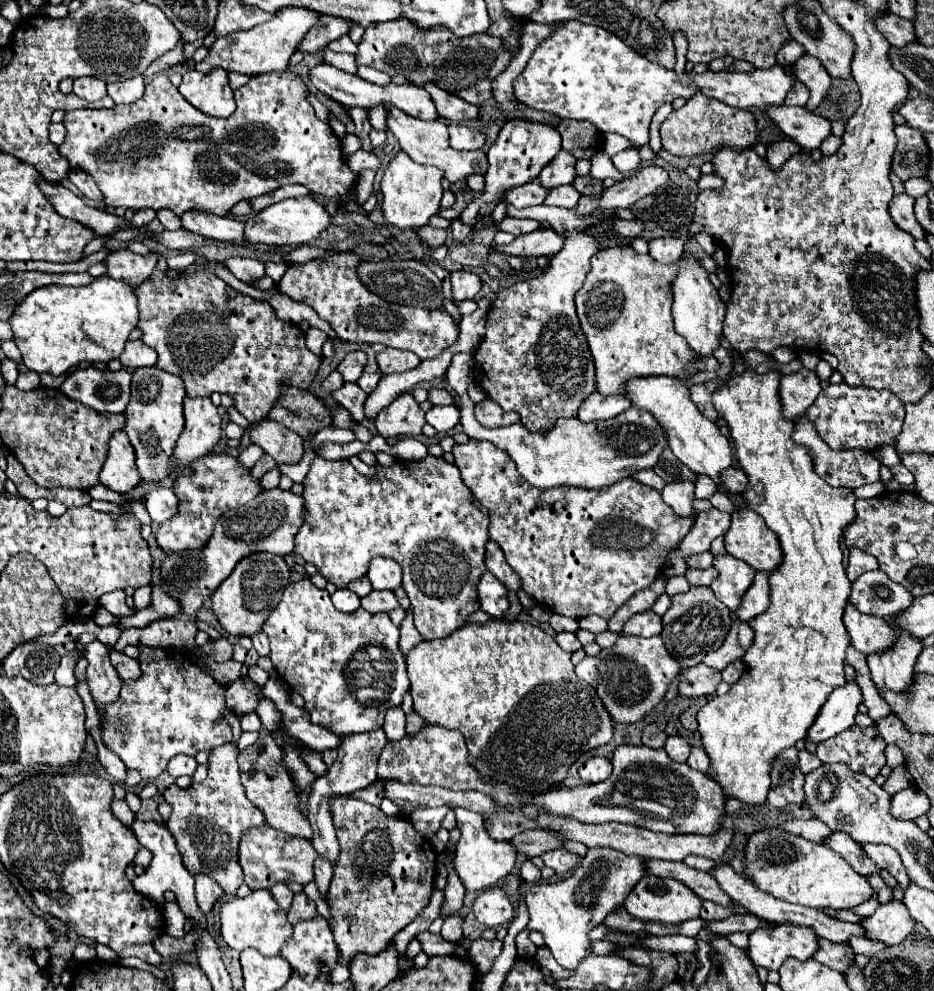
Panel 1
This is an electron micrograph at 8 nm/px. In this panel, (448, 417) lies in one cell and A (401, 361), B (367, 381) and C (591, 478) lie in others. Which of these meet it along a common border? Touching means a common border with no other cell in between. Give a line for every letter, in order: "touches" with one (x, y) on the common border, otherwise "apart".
A: apart
B: apart
C: touches (460, 414)

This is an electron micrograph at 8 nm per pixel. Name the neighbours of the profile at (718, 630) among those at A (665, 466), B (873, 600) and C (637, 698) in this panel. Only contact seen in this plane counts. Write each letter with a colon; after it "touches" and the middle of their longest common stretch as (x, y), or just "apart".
A: apart
B: apart
C: touches (669, 653)

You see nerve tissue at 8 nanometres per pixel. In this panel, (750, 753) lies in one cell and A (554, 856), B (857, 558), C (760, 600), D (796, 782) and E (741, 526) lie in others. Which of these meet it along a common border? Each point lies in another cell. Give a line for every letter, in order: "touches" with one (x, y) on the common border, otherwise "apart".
A: apart
B: touches (847, 576)
C: touches (769, 601)
D: touches (773, 763)
E: touches (773, 532)

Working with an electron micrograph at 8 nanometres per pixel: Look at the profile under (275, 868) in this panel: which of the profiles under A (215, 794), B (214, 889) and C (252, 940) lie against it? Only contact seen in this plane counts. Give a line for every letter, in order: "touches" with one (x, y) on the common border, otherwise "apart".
A: touches (237, 849)
B: apart
C: touches (261, 889)

